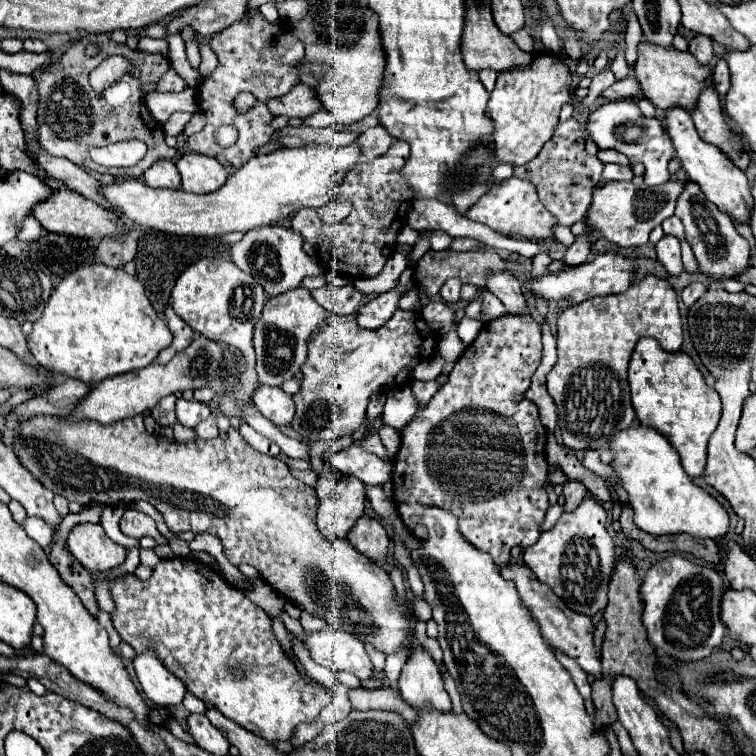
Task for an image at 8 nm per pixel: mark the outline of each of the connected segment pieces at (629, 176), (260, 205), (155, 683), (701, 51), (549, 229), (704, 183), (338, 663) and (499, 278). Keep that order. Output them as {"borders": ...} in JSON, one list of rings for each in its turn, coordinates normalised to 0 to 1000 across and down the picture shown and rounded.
{"borders":[[[[800,217],[798,235],[803,241],[819,241],[819,238],[837,238],[837,225],[832,220],[819,220],[819,217]]],[[[472,190],[454,196],[438,193],[409,193],[409,196],[372,196],[358,204],[337,206],[324,214],[300,241],[276,257],[253,257],[245,251],[208,251],[187,238],[163,238],[147,246],[136,246],[134,257],[149,275],[163,278],[163,283],[187,299],[229,307],[237,312],[292,312],[300,307],[327,307],[335,302],[366,296],[382,283],[398,275],[430,272],[443,251],[446,238],[462,228],[475,212]]],[[[202,857],[192,862],[181,862],[176,870],[181,899],[192,915],[192,921],[208,934],[234,934],[242,929],[245,905],[229,894],[208,870]]],[[[917,48],[911,53],[911,71],[917,71],[927,85],[938,85],[943,77],[943,56],[935,48]]],[[[676,233],[673,238],[668,238],[665,243],[655,243],[649,246],[649,251],[636,259],[634,267],[628,267],[618,283],[620,291],[626,294],[636,294],[644,296],[647,302],[652,302],[655,307],[673,312],[673,310],[687,310],[694,315],[708,315],[708,317],[724,317],[731,312],[731,302],[737,299],[737,291],[731,288],[731,283],[716,270],[708,246],[700,238]]],[[[885,143],[880,148],[880,167],[882,175],[890,185],[890,193],[896,198],[896,209],[901,212],[909,233],[914,241],[925,243],[927,254],[935,259],[935,265],[940,265],[954,280],[964,283],[972,294],[988,296],[993,288],[993,278],[996,278],[996,259],[993,259],[993,246],[988,241],[988,233],[972,222],[972,217],[956,206],[954,198],[943,196],[943,190],[933,190],[914,159],[914,151],[906,148],[903,143]]],[[[456,833],[403,836],[401,854],[417,878],[425,878],[440,889],[456,886],[483,899],[491,897],[493,881],[478,847]]],[[[652,357],[644,365],[642,381],[671,405],[673,415],[697,415],[700,413],[694,394],[689,389],[689,376],[679,362],[668,357]]]]}

